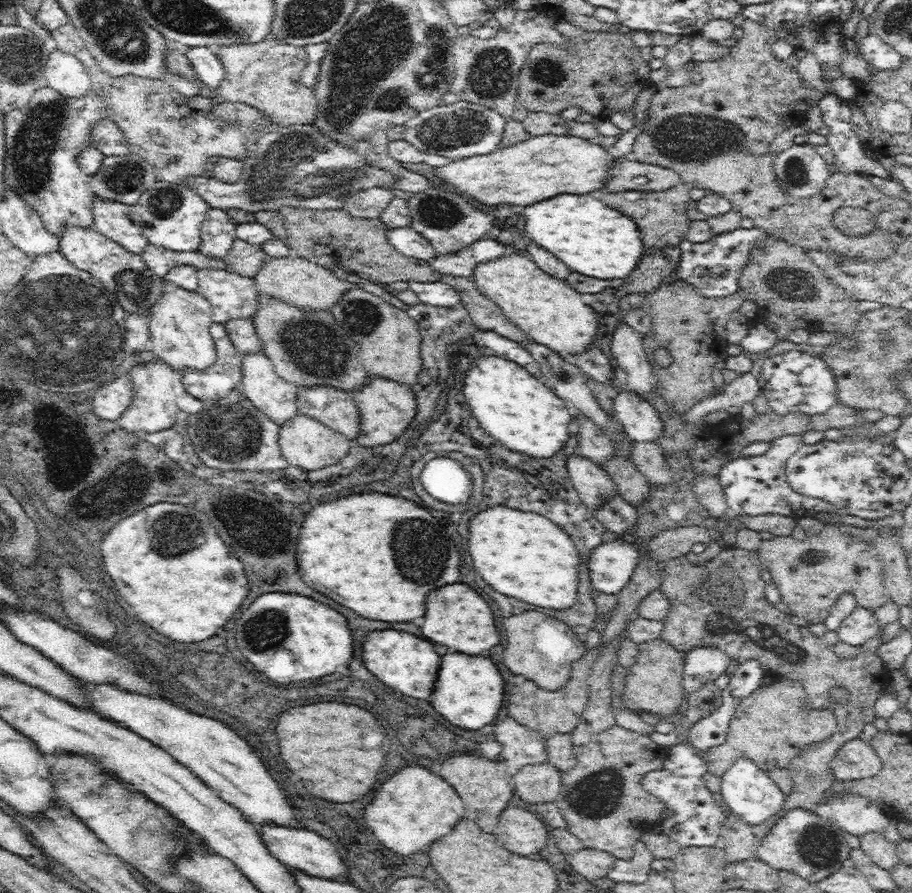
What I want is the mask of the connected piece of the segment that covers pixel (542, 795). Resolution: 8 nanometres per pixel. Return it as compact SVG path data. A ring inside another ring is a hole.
M547 762L521 766L512 776L516 794L530 804L549 803L558 798L559 770Z

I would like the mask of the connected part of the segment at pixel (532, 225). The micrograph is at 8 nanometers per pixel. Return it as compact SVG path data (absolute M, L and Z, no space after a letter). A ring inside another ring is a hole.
M595 192L578 194L578 193L562 193L552 198L544 198L538 200L534 204L528 204L522 212L522 228L520 228L520 236L532 240L536 247L544 248L546 252L550 252L558 262L566 264L570 270L591 276L592 278L616 279L624 278L630 272L636 263L644 256L646 251L642 250L642 244L638 238L638 230L636 225L632 224L632 220L628 220L626 216L618 214L616 210L604 206Z

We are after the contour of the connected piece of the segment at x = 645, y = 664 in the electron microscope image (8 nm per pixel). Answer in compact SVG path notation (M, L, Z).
M661 637L648 643L638 643L636 660L624 667L622 678L622 694L619 694L620 702L624 707L634 711L647 711L661 716L672 716L679 710L684 699L682 692L682 675L684 652L676 651Z

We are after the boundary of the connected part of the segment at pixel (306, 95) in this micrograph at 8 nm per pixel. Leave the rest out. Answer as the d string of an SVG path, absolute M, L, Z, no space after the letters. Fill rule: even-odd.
M262 38L258 42L218 45L216 56L223 68L219 88L211 92L217 103L243 103L272 114L280 126L306 126L314 118L316 100L313 89L301 81L307 55L304 47Z

